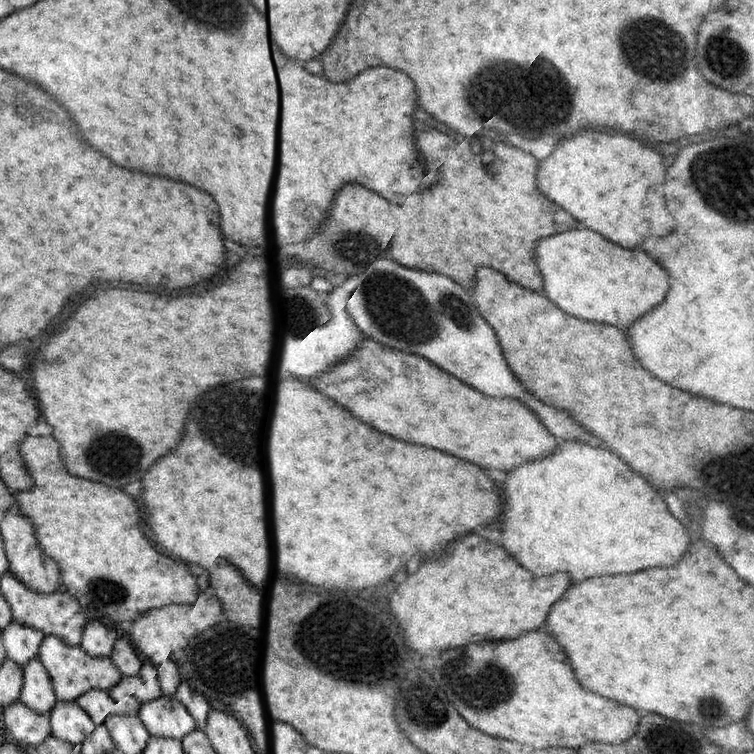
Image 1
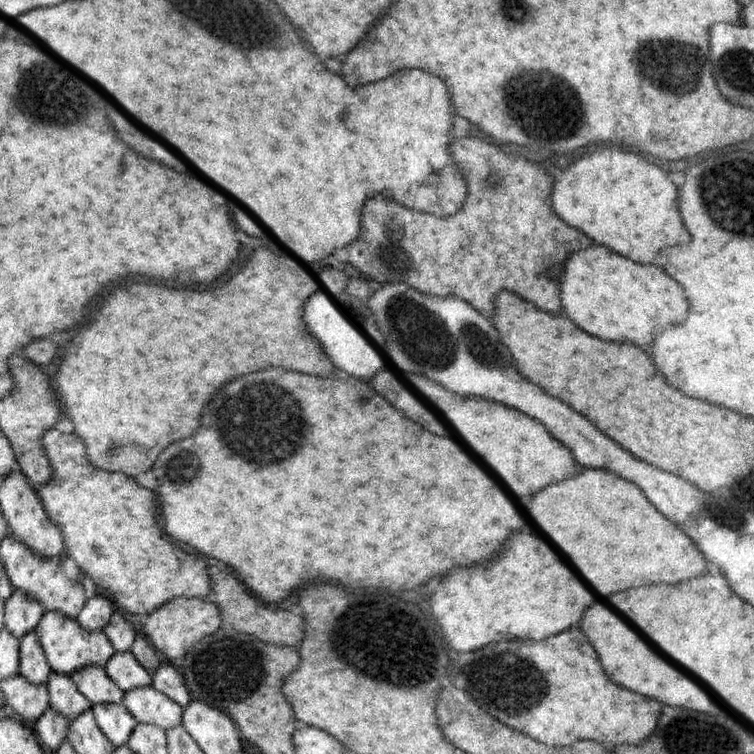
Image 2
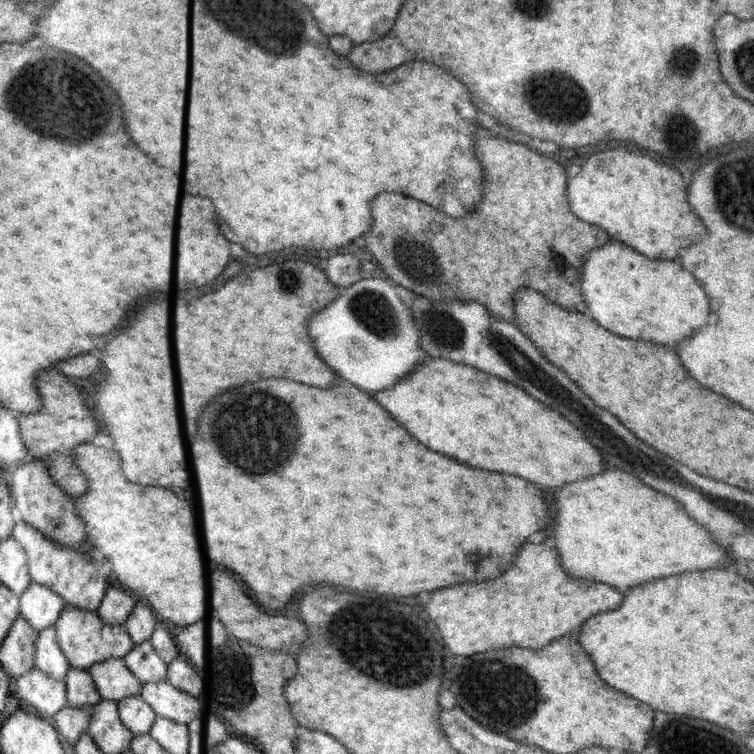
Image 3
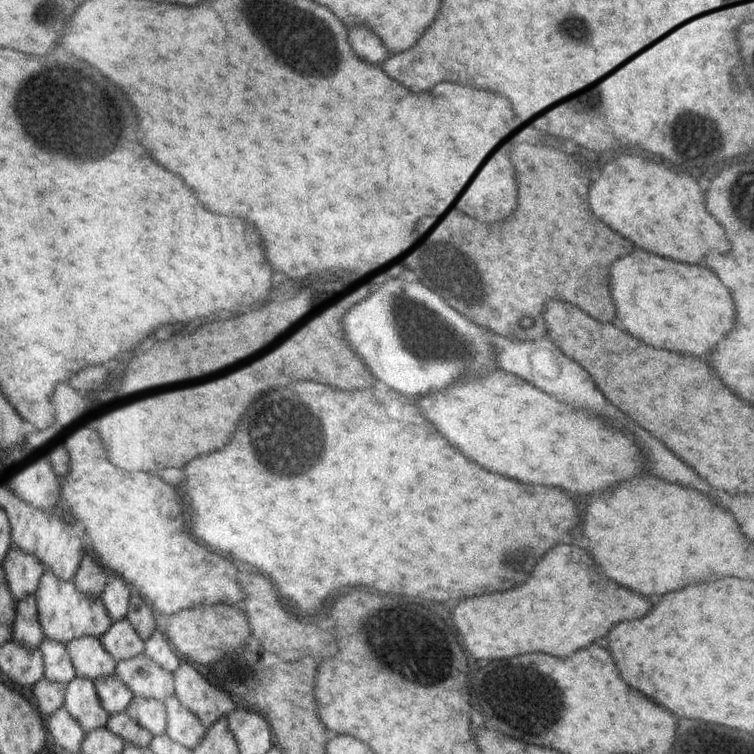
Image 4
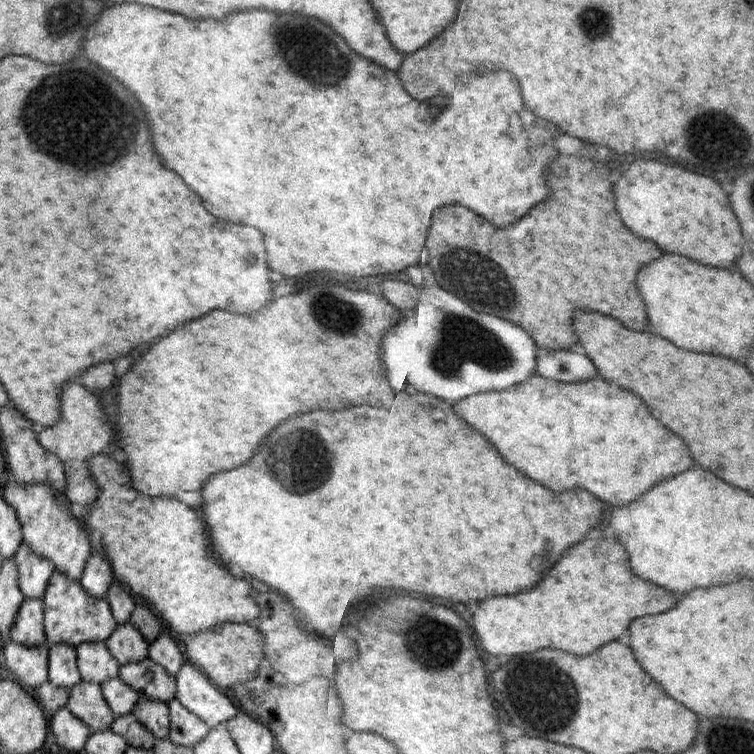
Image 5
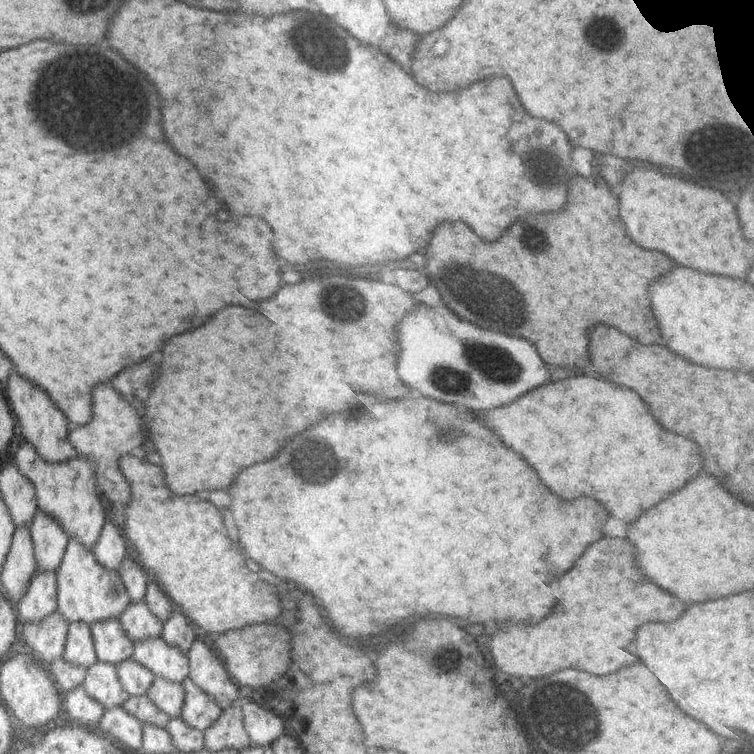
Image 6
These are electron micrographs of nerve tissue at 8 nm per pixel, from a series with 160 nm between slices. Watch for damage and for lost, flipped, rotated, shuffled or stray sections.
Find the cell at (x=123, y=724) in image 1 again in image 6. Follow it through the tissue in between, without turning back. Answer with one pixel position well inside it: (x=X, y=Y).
(x=137, y=679)

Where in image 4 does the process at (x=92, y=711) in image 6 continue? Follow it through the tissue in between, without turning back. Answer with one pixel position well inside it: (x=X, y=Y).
(x=68, y=734)

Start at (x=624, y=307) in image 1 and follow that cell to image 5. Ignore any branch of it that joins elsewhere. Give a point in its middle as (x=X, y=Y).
(x=703, y=310)

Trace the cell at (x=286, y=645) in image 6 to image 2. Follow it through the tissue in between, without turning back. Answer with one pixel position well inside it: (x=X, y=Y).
(x=174, y=630)

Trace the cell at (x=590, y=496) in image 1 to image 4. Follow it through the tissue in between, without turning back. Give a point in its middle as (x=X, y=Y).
(x=650, y=535)

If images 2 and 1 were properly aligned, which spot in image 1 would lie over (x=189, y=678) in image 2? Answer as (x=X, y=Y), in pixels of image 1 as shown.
(x=207, y=674)

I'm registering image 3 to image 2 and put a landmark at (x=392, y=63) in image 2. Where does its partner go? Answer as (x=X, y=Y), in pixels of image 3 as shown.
(x=384, y=51)

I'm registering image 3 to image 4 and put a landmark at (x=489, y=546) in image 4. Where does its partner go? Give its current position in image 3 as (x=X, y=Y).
(x=482, y=546)

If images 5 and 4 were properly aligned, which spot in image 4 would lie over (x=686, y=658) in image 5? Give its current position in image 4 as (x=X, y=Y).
(x=682, y=665)

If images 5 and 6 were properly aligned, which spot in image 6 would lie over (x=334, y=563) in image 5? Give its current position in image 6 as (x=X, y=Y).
(x=344, y=559)

